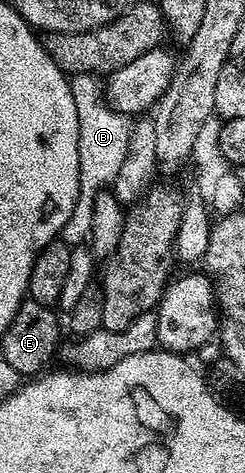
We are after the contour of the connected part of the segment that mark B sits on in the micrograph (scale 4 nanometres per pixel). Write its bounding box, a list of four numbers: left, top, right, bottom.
[61,74,132,246]

